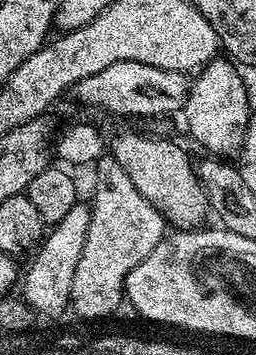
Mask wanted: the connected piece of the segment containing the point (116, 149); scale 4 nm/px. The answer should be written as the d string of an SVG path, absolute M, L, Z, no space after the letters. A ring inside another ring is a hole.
M117 131L110 139L108 136L107 151L115 162L123 165L123 173L131 177L131 185L135 185L135 189L139 189L139 193L143 193L143 197L147 197L147 201L161 211L166 224L177 229L197 229L202 226L201 218L207 215L209 201L201 188L196 166L192 162L189 164L189 155L179 144L169 139L144 139L137 131Z

